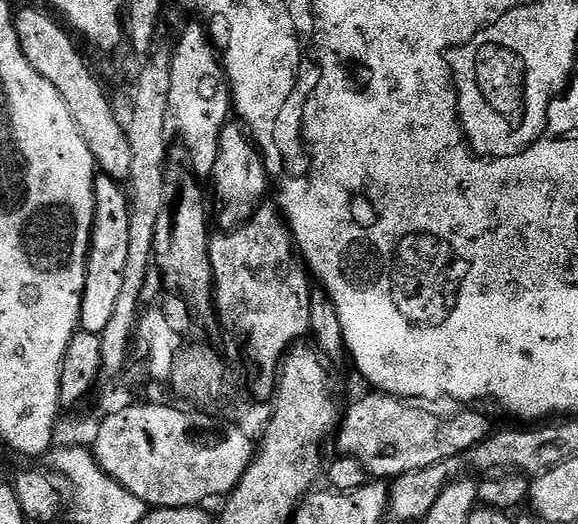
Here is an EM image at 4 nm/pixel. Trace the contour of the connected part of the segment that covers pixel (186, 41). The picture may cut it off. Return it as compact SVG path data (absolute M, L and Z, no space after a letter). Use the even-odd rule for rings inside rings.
M200 25L186 26L176 41L176 49L171 50L170 107L166 107L165 131L169 138L177 137L181 141L177 142L188 154L191 172L197 178L208 179L214 171L214 163L218 163L218 143L233 108L221 54L209 30Z

